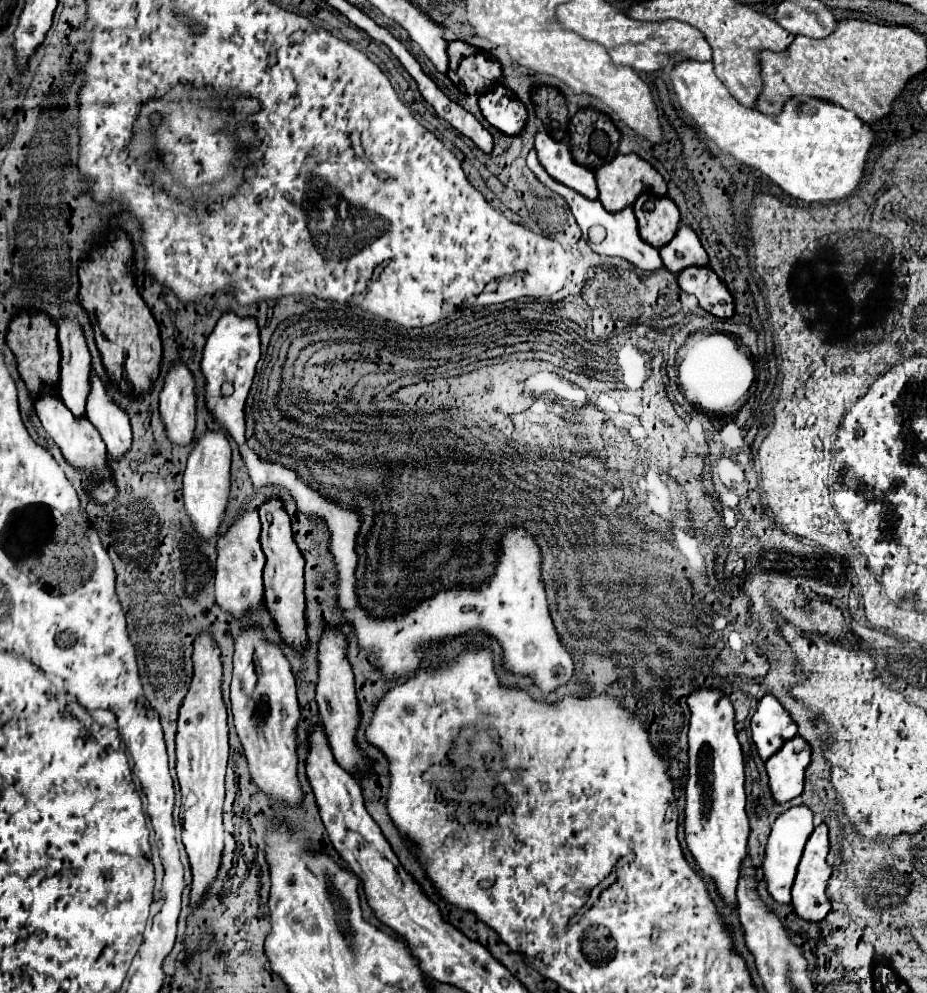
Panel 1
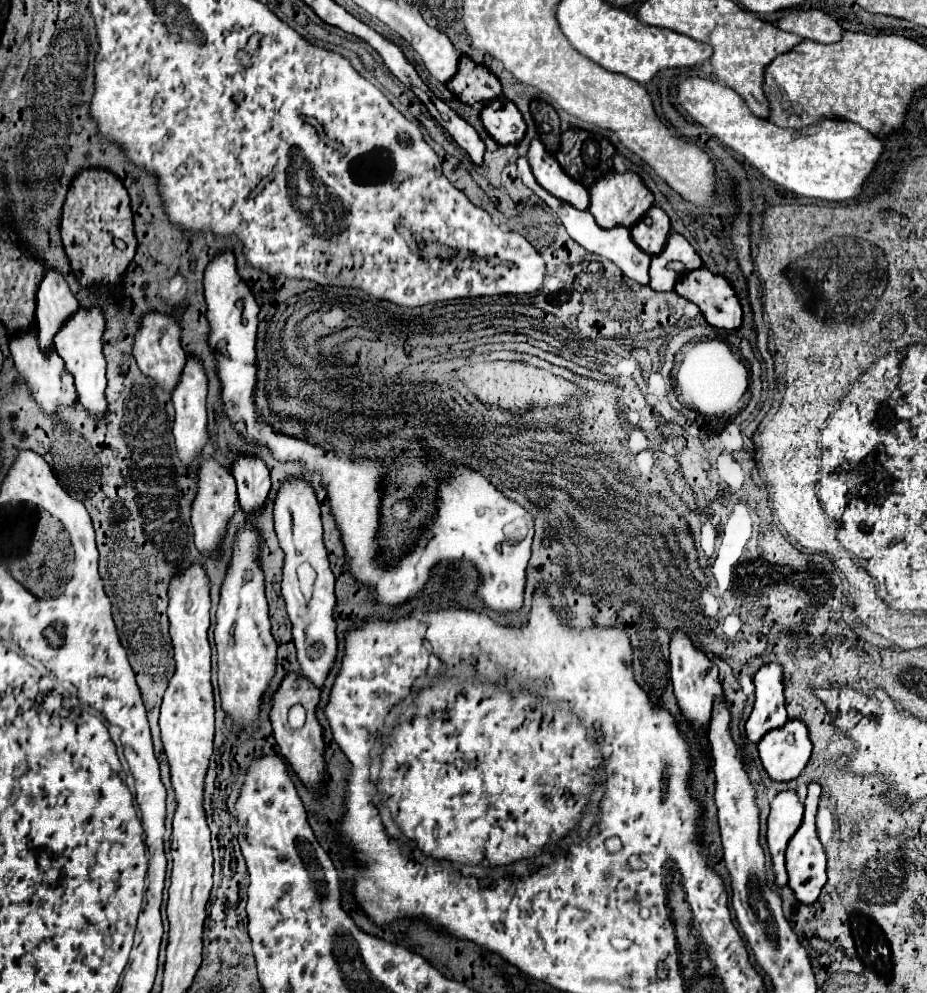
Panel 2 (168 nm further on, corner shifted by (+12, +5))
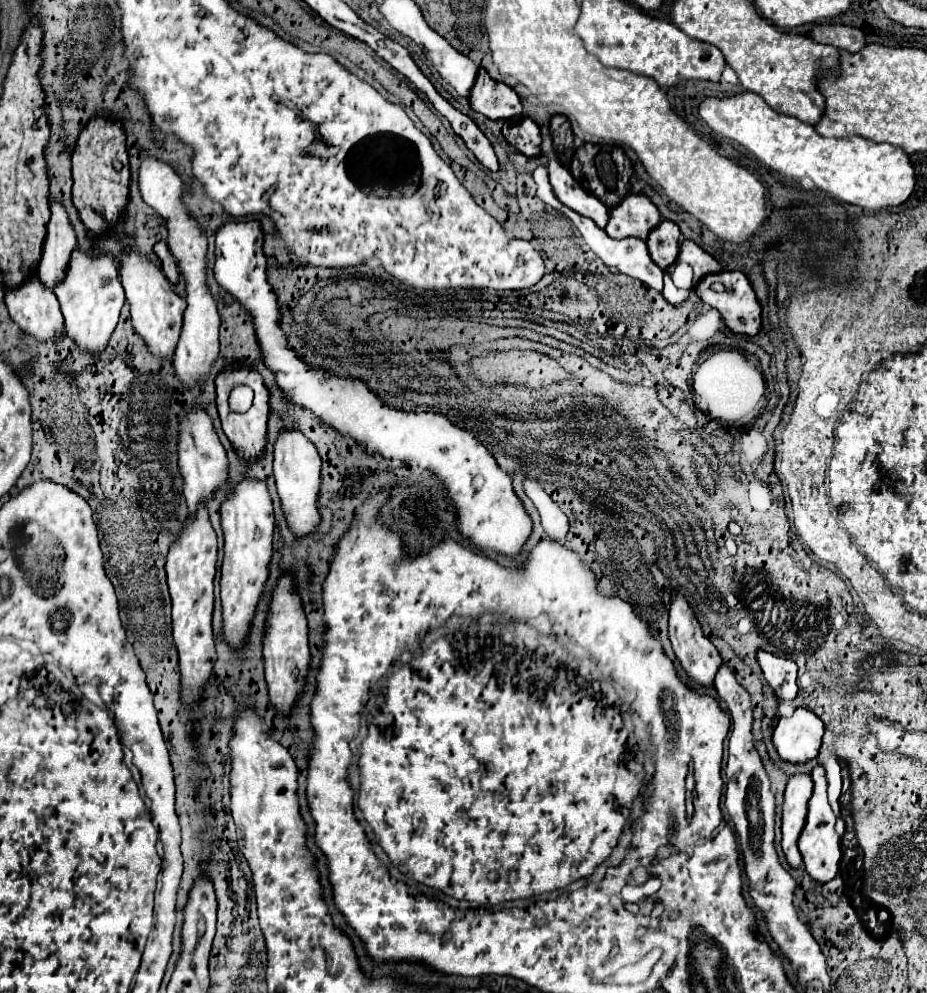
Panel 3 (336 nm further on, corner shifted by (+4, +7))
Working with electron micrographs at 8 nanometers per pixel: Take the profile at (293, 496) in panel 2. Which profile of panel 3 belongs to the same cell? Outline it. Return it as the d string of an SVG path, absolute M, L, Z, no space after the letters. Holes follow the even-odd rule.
M288 430L280 434L274 446L274 478L276 478L282 512L294 538L306 538L310 534L316 534L322 522L322 516L318 510L318 494L322 484L320 466L322 466L322 460L316 448L300 432Z

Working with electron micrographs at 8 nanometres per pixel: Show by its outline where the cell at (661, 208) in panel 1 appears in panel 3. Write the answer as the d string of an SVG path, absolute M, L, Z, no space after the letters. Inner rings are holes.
M662 220L646 238L652 260L666 270L678 256L680 246L680 228L672 220Z

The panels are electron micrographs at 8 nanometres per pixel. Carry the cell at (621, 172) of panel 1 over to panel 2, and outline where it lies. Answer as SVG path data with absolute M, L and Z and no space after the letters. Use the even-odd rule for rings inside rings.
M614 172L614 176L606 176L606 180L600 180L598 184L594 184L594 188L590 188L590 214L594 216L600 228L614 228L614 226L632 228L638 220L642 220L642 216L648 212L652 204L654 204L652 192L634 172L624 174Z

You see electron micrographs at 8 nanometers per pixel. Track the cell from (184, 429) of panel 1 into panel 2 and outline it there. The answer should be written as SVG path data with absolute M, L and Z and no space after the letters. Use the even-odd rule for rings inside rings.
M146 312L142 316L140 328L134 336L132 354L134 354L134 360L136 360L138 368L144 374L148 374L162 388L174 390L174 384L178 384L178 376L180 376L182 364L186 360L186 354L180 346L180 326L178 326L178 322L166 312Z

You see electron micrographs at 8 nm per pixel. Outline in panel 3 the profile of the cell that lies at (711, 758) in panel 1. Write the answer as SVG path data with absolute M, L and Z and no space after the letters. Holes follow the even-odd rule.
M674 594L672 606L670 606L670 642L674 648L674 654L680 662L680 666L684 668L684 672L700 686L704 688L712 688L714 686L714 674L718 674L720 666L722 666L722 656L718 654L716 646L702 634L702 628L692 612L692 608L688 606L686 598L680 594Z

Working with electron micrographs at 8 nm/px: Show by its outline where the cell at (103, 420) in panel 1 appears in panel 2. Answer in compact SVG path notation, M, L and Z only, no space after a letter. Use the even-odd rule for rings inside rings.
M80 306L56 332L54 336L54 348L66 362L66 370L76 380L76 392L84 408L90 410L94 416L104 416L106 412L106 360L102 354L102 334L104 334L106 320L102 316L100 308L84 308Z

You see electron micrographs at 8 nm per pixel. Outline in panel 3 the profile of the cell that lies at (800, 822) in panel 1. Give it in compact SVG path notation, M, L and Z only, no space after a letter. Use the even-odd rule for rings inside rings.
M796 774L788 780L782 806L782 850L792 868L802 864L796 840L804 828L808 800L812 796L812 778L806 774Z

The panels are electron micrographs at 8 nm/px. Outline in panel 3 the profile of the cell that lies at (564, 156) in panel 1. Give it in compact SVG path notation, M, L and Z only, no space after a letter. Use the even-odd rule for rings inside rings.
M550 158L546 168L548 168L550 184L556 198L568 208L572 208L574 212L592 218L600 228L604 228L608 222L606 206L602 206L602 202L598 202L594 194L590 194L588 190L582 190L582 186L574 182L574 176L570 174L570 170L564 164L560 164L556 158Z

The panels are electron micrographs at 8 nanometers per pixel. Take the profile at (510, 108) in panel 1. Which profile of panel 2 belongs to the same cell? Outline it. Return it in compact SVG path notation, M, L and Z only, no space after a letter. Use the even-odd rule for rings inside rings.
M494 100L494 104L486 104L482 110L482 122L490 136L502 146L518 144L526 134L520 110L508 100Z

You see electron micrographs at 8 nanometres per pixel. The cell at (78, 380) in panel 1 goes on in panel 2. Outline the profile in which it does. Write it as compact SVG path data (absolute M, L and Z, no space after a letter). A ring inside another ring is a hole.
M48 268L36 290L34 312L42 350L52 346L54 332L58 332L62 320L70 316L68 312L74 312L74 308L78 308L78 300L70 292L64 276L56 268Z

